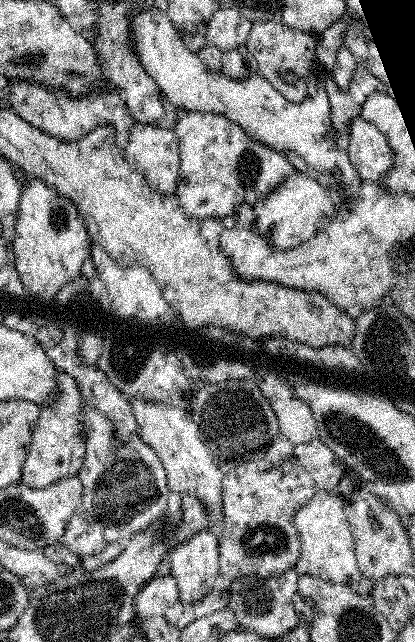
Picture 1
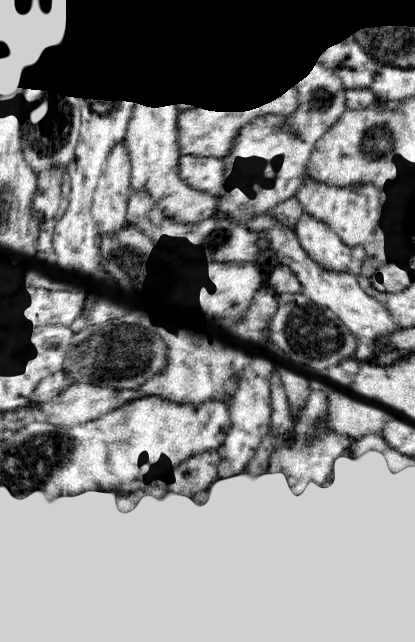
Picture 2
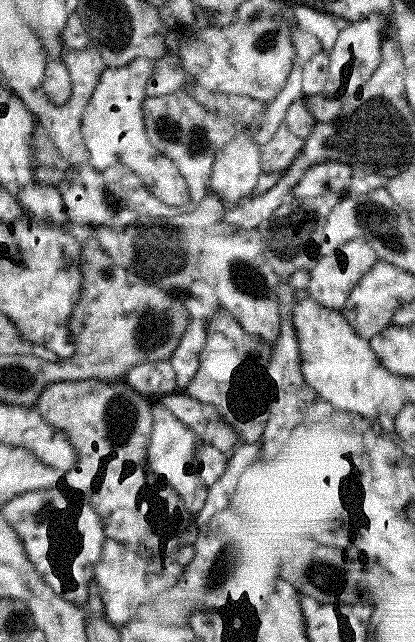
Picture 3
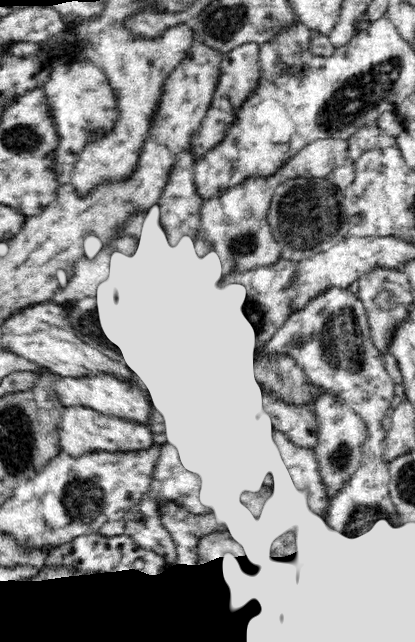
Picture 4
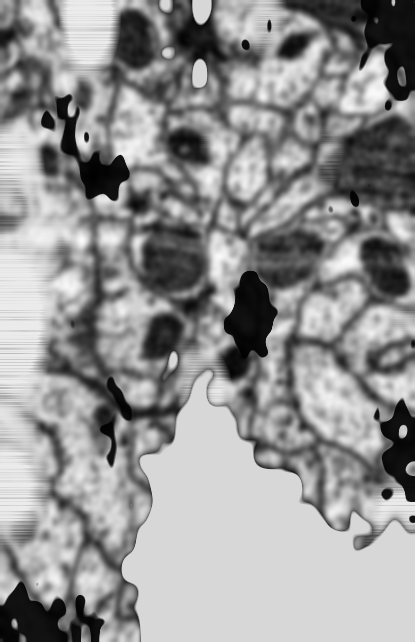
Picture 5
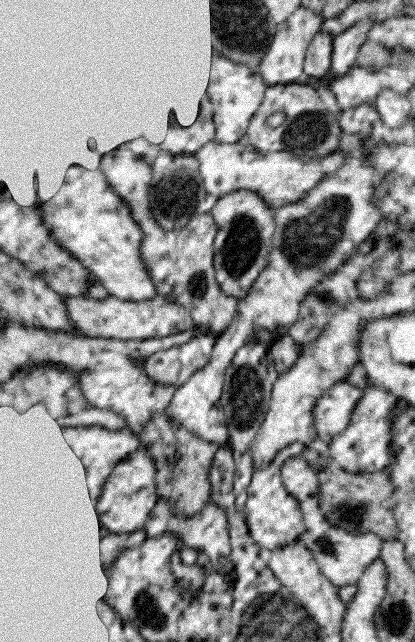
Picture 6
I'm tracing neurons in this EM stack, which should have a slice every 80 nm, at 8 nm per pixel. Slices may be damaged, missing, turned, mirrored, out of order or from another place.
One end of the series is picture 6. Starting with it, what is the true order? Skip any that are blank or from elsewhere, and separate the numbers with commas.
6, 2, 4, 1, 5, 3

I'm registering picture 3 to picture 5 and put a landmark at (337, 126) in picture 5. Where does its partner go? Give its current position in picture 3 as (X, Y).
(323, 105)

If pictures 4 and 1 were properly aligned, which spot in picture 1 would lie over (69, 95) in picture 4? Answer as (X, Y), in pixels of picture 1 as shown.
(299, 203)

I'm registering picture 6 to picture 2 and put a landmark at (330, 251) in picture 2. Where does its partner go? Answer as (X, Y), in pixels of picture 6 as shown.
(319, 421)

